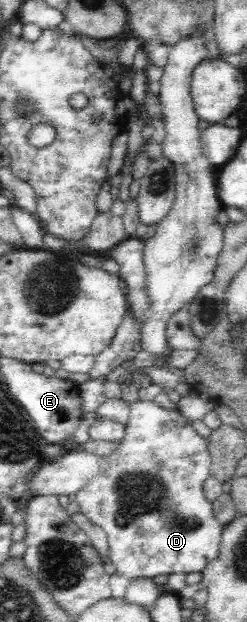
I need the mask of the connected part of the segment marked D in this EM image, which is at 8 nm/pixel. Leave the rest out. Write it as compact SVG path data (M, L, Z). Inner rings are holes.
M137 400L129 403L129 418L127 419L125 436L119 440L116 449L113 449L105 456L103 464L99 467L94 477L80 490L76 490L74 501L79 505L79 511L99 525L107 536L108 557L111 559L118 575L123 575L130 580L144 577L154 578L156 575L172 575L172 573L190 573L204 569L211 561L214 561L219 554L221 544L222 524L215 518L213 505L207 500L203 492L204 481L211 476L211 459L207 450L205 437L198 435L190 427L188 417L181 411L180 407L166 409L157 403L148 400Z

